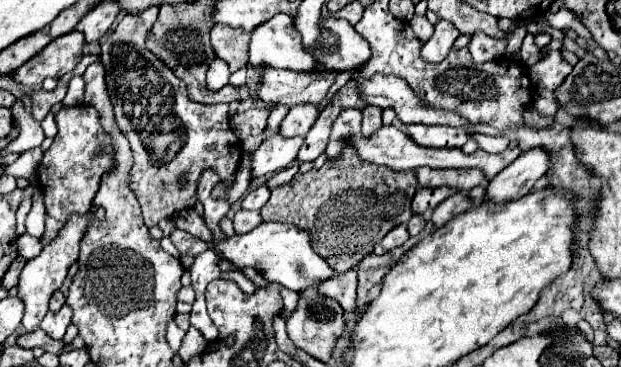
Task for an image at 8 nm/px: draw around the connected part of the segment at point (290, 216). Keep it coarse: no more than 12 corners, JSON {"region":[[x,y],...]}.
{"region":[[345,148],[271,190],[265,222],[347,272],[413,216],[413,170]]}

